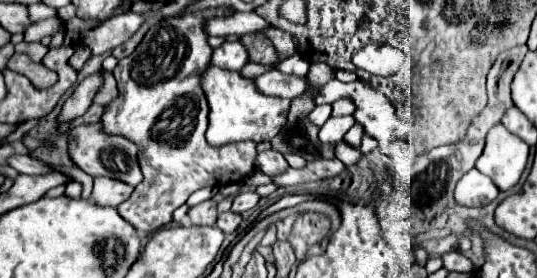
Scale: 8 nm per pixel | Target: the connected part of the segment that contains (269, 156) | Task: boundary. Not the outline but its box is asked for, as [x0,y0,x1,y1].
[255,150,289,176]

